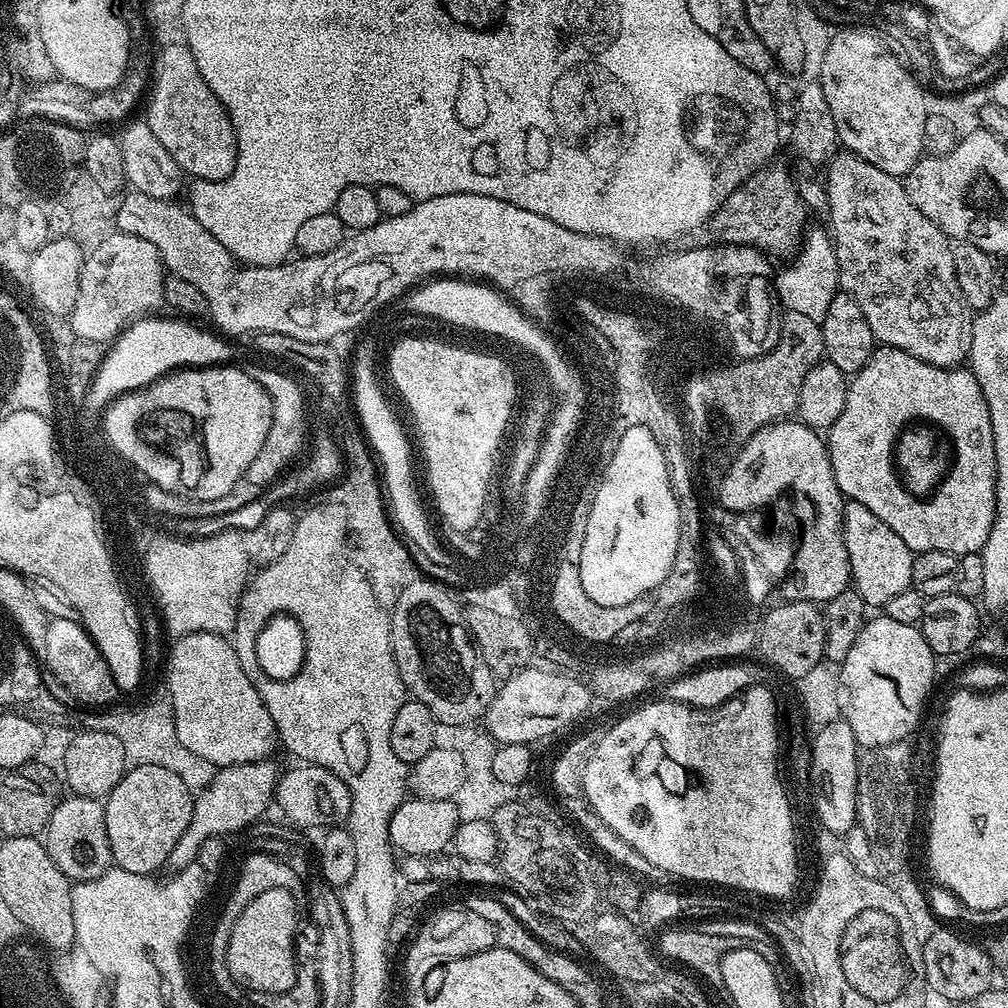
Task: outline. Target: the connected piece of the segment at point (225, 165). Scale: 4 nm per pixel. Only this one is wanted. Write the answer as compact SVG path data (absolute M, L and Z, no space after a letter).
M165 44L159 50L152 61L150 95L146 100L150 130L170 152L185 177L225 180L236 165L236 131L228 111L214 90L206 86L192 51L177 44Z

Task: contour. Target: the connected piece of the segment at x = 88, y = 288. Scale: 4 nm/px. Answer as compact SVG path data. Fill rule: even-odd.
M127 234L126 237L108 240L108 243L99 248L99 252L96 252L92 260L84 258L77 302L72 310L75 325L71 331L83 333L83 337L108 337L110 335L119 337L133 321L155 313L157 311L155 308L165 303L165 279L166 269L162 258L155 246L146 242L146 238L134 238L134 234Z

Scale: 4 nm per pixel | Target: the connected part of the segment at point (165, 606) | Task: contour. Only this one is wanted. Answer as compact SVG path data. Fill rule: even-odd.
M225 531L213 536L196 539L177 539L164 534L163 543L155 544L144 556L151 573L150 592L156 595L160 603L159 615L165 629L173 632L173 637L189 636L195 632L209 632L215 636L227 637L236 631L236 612L240 608L240 598L244 594L250 579L248 560L250 561L250 544L244 541L243 531Z

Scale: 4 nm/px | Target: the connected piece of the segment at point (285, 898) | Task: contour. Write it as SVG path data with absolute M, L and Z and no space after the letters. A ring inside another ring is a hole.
M268 889L258 895L238 915L230 936L228 948L228 968L232 979L238 984L245 984L252 992L281 992L294 986L298 975L296 968L296 908L298 901L282 889Z

